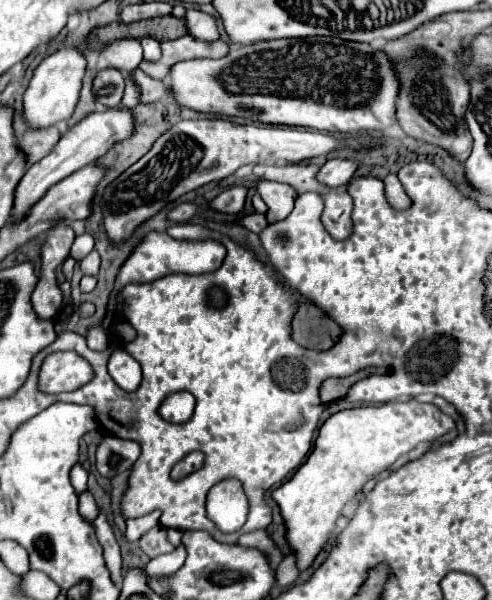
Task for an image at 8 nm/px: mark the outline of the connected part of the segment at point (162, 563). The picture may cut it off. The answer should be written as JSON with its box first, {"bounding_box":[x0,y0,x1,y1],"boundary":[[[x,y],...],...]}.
{"bounding_box":[146,544,186,580],"boundary":[[[180,544],[174,552],[152,558],[152,560],[148,562],[146,570],[148,570],[150,576],[158,576],[158,580],[160,580],[162,576],[174,576],[174,572],[178,572],[178,568],[182,568],[184,558],[186,558],[186,550],[184,550],[184,546]]]}

